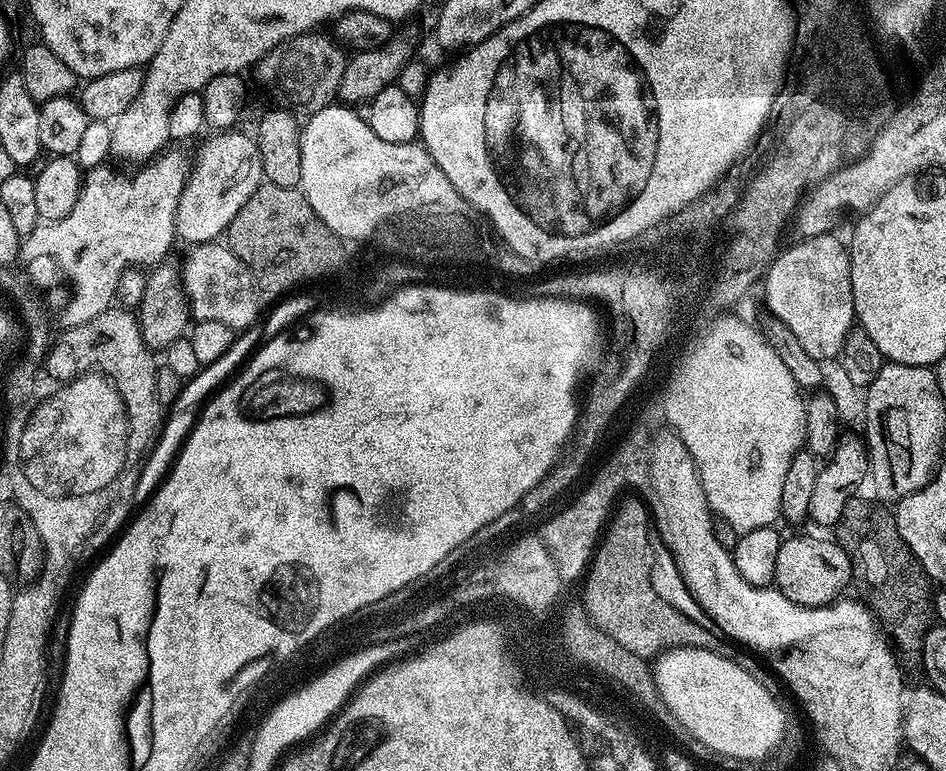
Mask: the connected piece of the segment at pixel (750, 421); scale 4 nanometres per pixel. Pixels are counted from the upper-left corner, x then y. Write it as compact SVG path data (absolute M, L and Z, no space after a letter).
M720 318L711 325L703 333L704 336L700 340L700 345L693 351L691 350L686 362L686 367L682 369L682 374L678 378L678 382L672 383L672 393L670 393L670 412L674 414L673 423L681 428L686 434L686 450L690 450L690 454L696 463L696 469L700 475L702 482L702 490L706 494L706 502L712 508L713 513L719 519L730 522L730 526L734 526L734 530L738 534L743 534L754 530L755 528L766 528L775 525L781 519L780 503L782 502L782 486L786 483L786 470L790 470L792 460L797 452L805 447L804 431L806 430L806 418L804 417L805 397L802 395L802 389L796 384L794 377L782 359L768 345L766 338L760 332L759 327L747 324L744 320L726 320L728 318Z

